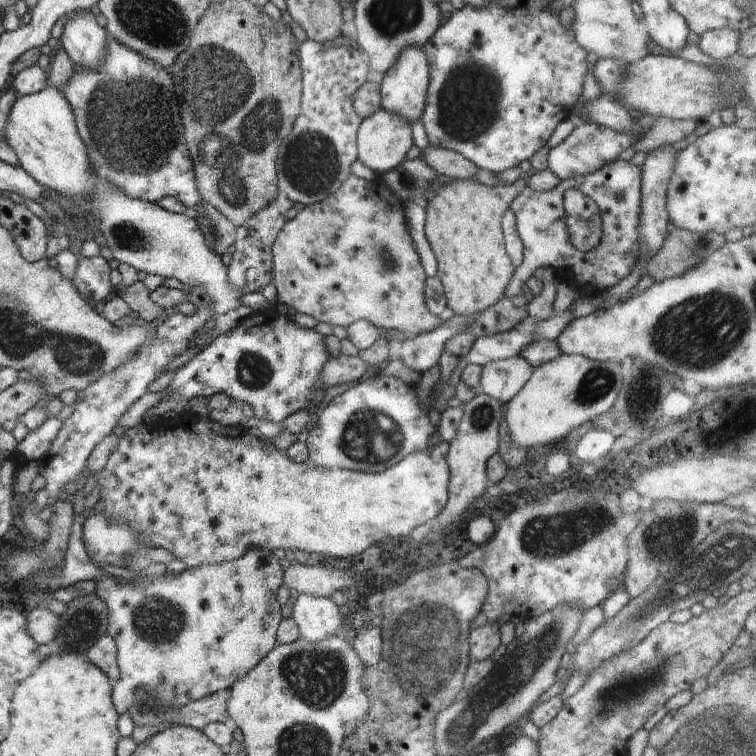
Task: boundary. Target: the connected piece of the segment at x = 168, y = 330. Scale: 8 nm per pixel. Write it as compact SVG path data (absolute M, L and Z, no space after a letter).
M210 302L208 308L201 308L192 316L183 315L176 310L170 317L162 317L156 322L154 336L144 341L137 351L120 366L98 377L91 385L79 390L72 414L65 418L56 438L42 457L43 464L38 467L38 475L45 478L45 489L49 492L51 504L58 499L58 492L69 482L75 482L85 470L86 459L96 445L112 433L118 420L130 410L130 406L148 391L148 386L164 372L166 366L179 354L189 349L194 339L201 334L202 326L215 314L215 304Z

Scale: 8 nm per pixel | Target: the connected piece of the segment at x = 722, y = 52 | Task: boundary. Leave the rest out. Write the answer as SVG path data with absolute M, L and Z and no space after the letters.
M714 29L700 35L697 46L708 56L716 58L719 62L722 58L727 59L738 52L740 33L730 29Z

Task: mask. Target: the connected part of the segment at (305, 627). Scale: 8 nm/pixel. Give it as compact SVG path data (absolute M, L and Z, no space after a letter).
M297 594L292 618L300 631L300 639L319 641L342 632L345 622L338 605L330 597Z

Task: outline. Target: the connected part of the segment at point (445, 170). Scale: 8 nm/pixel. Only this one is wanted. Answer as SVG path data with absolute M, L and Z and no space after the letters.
M429 144L421 154L423 161L437 174L455 179L476 179L478 165L459 152Z

